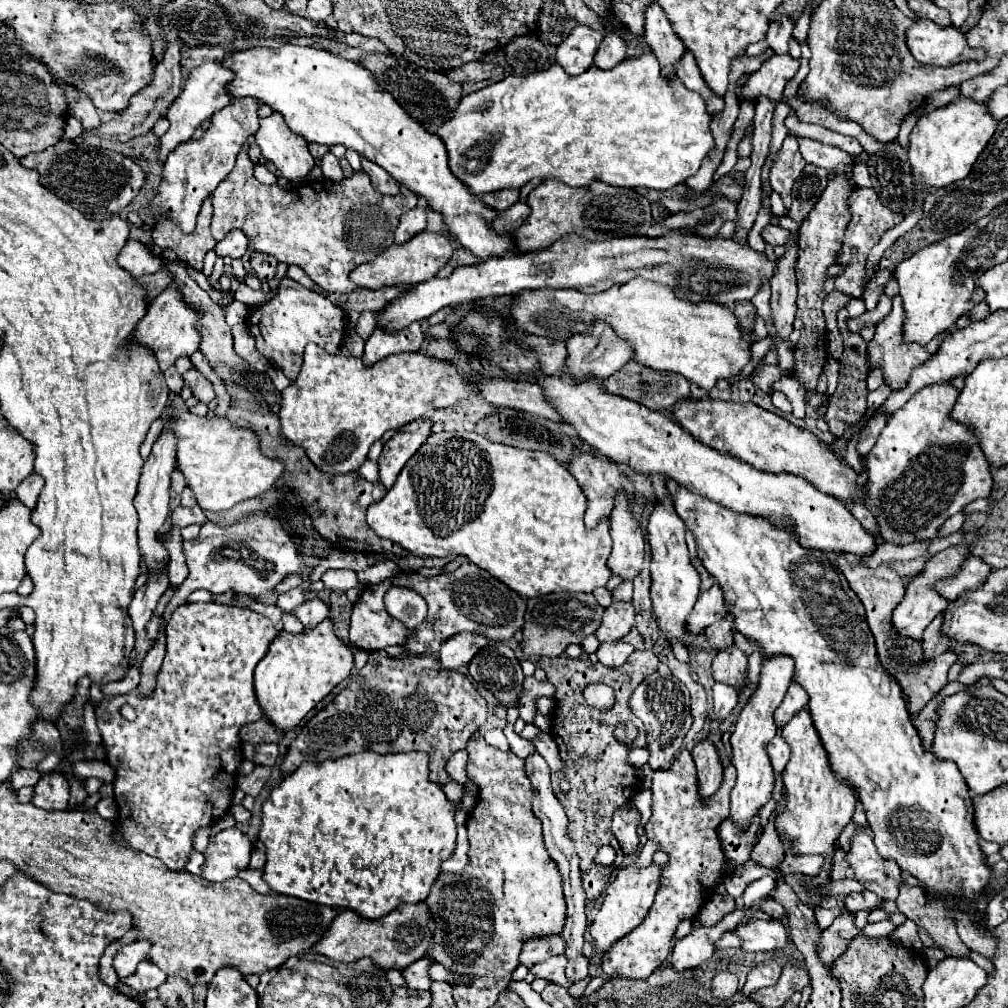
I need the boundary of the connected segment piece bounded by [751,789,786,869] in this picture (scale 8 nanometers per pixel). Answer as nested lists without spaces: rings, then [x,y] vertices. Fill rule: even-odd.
[[[783,789],[780,802],[770,815],[759,842],[753,847],[751,852],[751,859],[765,867],[778,869],[780,863],[784,860],[785,850],[778,834],[776,833],[774,821],[778,811],[784,809],[785,805],[786,795]]]

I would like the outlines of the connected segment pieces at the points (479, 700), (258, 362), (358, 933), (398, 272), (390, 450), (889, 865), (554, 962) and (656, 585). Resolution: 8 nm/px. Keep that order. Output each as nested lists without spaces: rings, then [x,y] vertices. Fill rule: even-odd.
[[[384,651],[370,653],[370,661],[356,675],[326,709],[320,709],[296,735],[290,743],[290,749],[280,765],[284,775],[290,775],[302,761],[322,763],[326,759],[336,759],[360,751],[376,751],[376,753],[408,753],[408,751],[424,751],[430,757],[430,781],[444,783],[448,773],[444,769],[450,755],[464,749],[470,733],[478,731],[488,717],[488,705],[484,697],[476,691],[472,681],[452,669],[442,669],[440,661],[434,655],[424,657],[388,657]]]
[[[238,323],[232,327],[232,335],[234,335],[234,349],[236,353],[250,363],[250,367],[254,367],[256,371],[266,371],[270,367],[268,361],[264,361],[264,357],[260,357],[258,349],[254,347],[254,337],[248,333],[246,323]]]
[[[404,903],[384,919],[374,919],[374,921],[364,921],[350,909],[344,909],[336,915],[336,919],[330,923],[330,929],[312,947],[312,951],[340,963],[354,963],[362,957],[368,957],[378,969],[404,971],[414,961],[422,959],[424,953],[428,951],[432,943],[430,925],[432,925],[432,919],[428,917],[428,907],[424,903],[418,903],[418,905]]]
[[[420,231],[416,237],[406,241],[404,245],[392,245],[378,257],[374,257],[372,261],[358,265],[350,273],[350,279],[356,287],[370,289],[370,291],[392,287],[392,285],[416,285],[416,283],[432,279],[448,263],[452,251],[454,249],[446,237],[438,233],[430,233],[430,231]]]
[[[416,419],[400,427],[396,435],[384,445],[382,455],[378,459],[378,471],[380,471],[380,483],[386,489],[390,489],[396,483],[406,461],[424,445],[424,441],[430,435],[430,427],[432,427],[430,421]]]
[[[858,829],[854,833],[846,861],[854,869],[854,879],[868,891],[876,893],[884,901],[894,901],[898,897],[902,871],[896,861],[878,855],[872,835],[866,829]]]
[[[560,955],[560,957],[550,957],[548,961],[536,965],[536,969],[530,969],[536,977],[544,977],[556,985],[562,985],[566,987],[566,977],[564,977],[564,969],[566,969],[566,957]]]
[[[664,495],[662,499],[656,501],[650,519],[648,519],[648,541],[652,549],[652,563],[650,563],[650,573],[652,573],[652,609],[654,609],[654,619],[660,627],[662,633],[672,635],[680,641],[694,643],[696,639],[688,633],[684,621],[692,613],[692,607],[698,599],[700,593],[700,575],[696,569],[690,565],[690,555],[688,547],[684,541],[684,523],[680,517],[676,517],[676,511],[672,507],[672,497]]]

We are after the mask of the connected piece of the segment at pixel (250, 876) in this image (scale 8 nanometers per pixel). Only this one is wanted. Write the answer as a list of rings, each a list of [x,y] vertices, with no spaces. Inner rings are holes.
[[[244,869],[244,871],[240,871],[238,873],[238,877],[240,879],[244,879],[246,883],[250,883],[258,893],[268,893],[270,891],[270,887],[264,883],[264,879],[262,879],[262,869]]]

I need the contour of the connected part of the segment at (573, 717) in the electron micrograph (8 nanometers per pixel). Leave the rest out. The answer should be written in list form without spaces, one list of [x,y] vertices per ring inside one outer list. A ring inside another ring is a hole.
[[[636,651],[628,657],[628,661],[622,665],[622,667],[616,667],[616,669],[608,669],[600,663],[590,663],[588,659],[584,657],[578,657],[578,659],[570,659],[570,657],[556,657],[556,659],[540,659],[538,661],[538,667],[542,667],[548,675],[548,681],[556,687],[556,699],[554,699],[554,709],[552,709],[552,717],[550,717],[550,725],[552,725],[552,731],[550,735],[554,737],[556,745],[558,745],[558,751],[560,751],[560,759],[564,763],[564,775],[570,779],[570,785],[572,789],[568,793],[562,793],[558,791],[558,781],[554,781],[552,785],[556,785],[556,797],[560,797],[560,803],[564,805],[564,811],[568,815],[568,837],[574,841],[574,847],[576,847],[576,855],[580,857],[580,871],[582,871],[582,885],[584,885],[584,891],[586,891],[586,897],[588,901],[594,901],[602,895],[604,887],[608,885],[610,877],[612,877],[612,871],[616,871],[620,865],[622,865],[622,859],[624,859],[624,853],[618,853],[618,841],[616,837],[612,835],[610,831],[610,821],[612,821],[612,815],[616,809],[628,805],[632,801],[632,795],[640,789],[640,773],[638,769],[634,769],[632,765],[628,765],[628,747],[618,743],[614,739],[614,725],[616,723],[626,723],[626,721],[632,721],[638,725],[638,737],[634,741],[634,747],[644,747],[646,745],[646,729],[644,725],[638,721],[638,717],[632,717],[632,711],[628,709],[628,697],[632,695],[632,689],[636,689],[636,685],[640,685],[640,681],[644,677],[648,677],[650,673],[656,671],[658,667],[658,657],[652,653],[652,651]],[[590,683],[604,683],[608,687],[614,689],[614,705],[608,709],[608,711],[596,711],[594,707],[586,705],[584,701],[583,693],[584,687],[590,685]],[[602,845],[612,845],[616,849],[616,863],[612,867],[602,867],[602,865],[594,865],[594,857],[598,853],[598,849]]]

